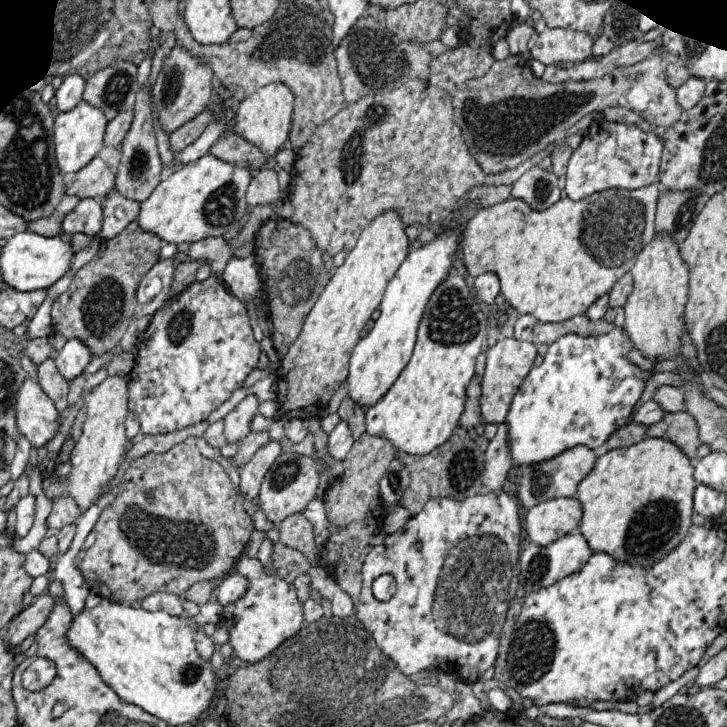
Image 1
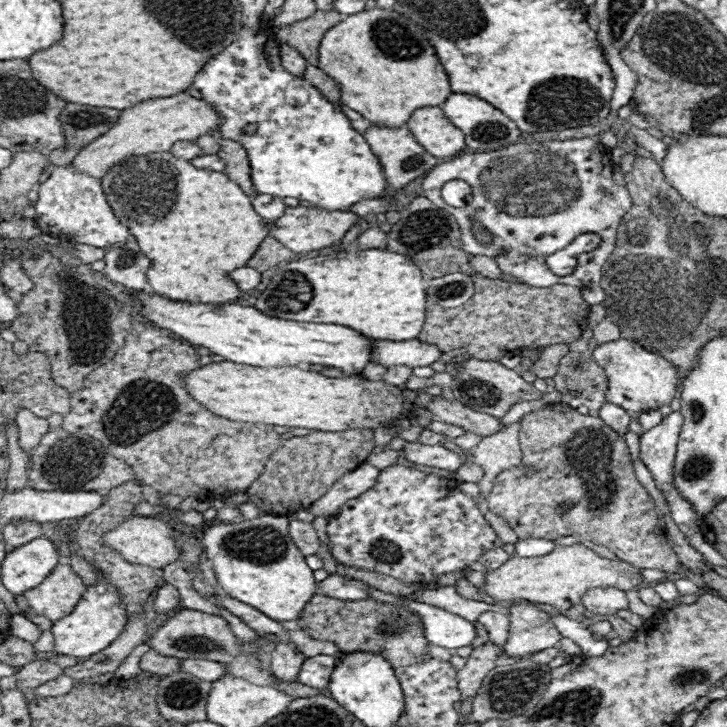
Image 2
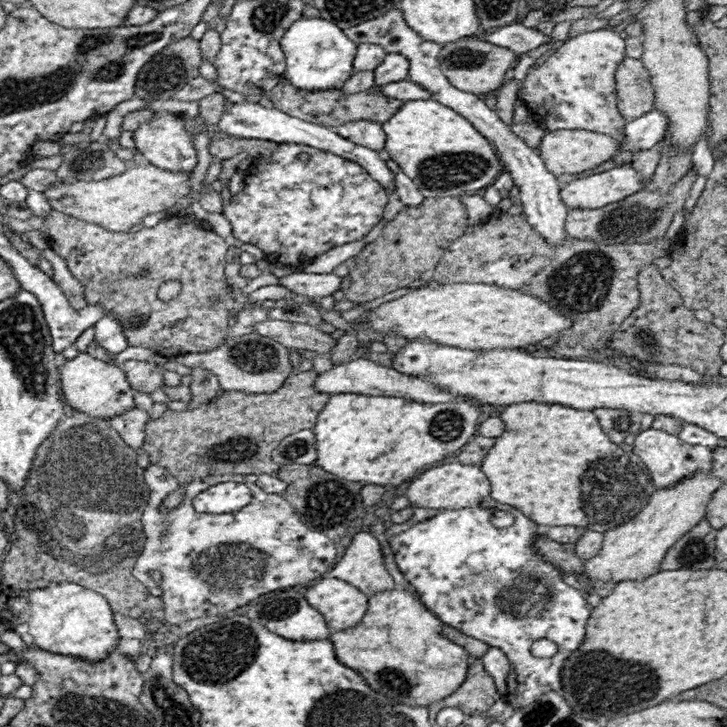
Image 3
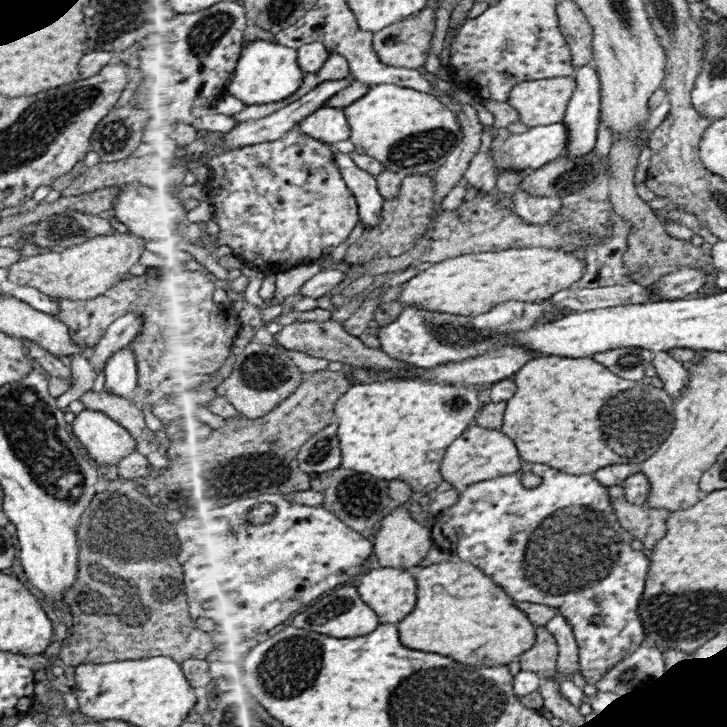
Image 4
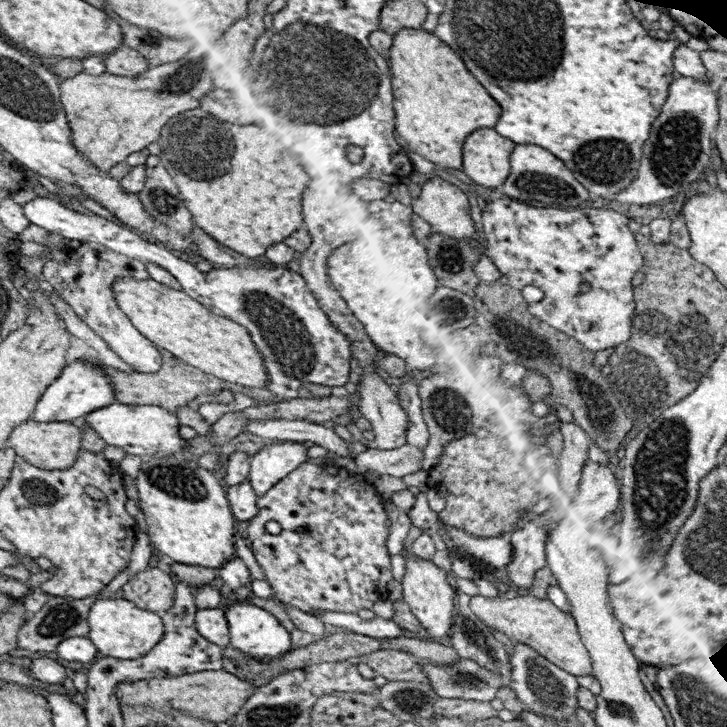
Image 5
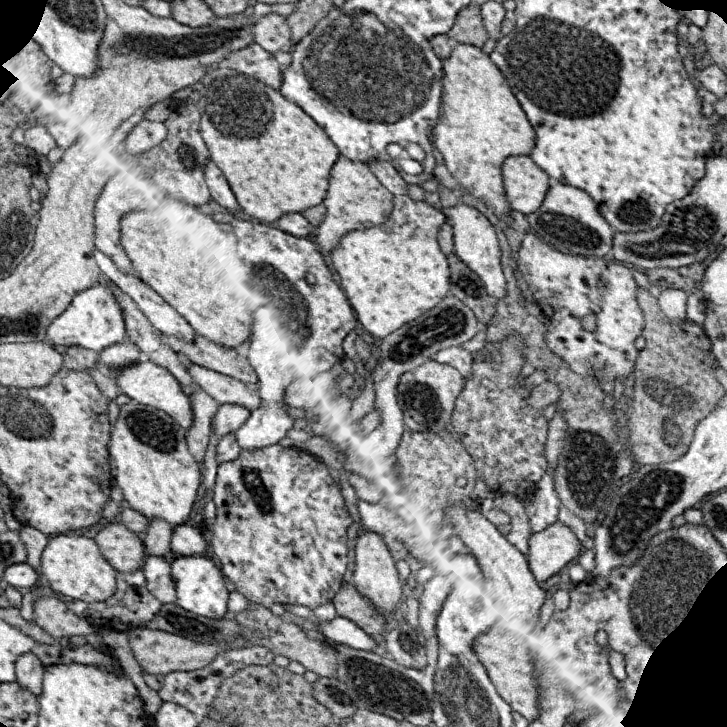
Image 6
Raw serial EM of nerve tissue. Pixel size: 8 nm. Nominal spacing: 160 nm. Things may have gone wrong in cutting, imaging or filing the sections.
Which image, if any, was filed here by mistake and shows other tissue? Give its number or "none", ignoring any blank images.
none

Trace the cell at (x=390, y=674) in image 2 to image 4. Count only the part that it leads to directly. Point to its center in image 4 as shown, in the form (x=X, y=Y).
(x=267, y=71)

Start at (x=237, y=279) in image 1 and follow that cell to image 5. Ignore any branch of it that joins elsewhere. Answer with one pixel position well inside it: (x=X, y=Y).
(x=395, y=463)

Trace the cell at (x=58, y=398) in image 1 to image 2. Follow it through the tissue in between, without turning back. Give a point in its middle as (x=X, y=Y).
(x=481, y=660)

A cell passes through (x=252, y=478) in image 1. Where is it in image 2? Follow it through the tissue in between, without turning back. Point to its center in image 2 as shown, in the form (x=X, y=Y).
(x=452, y=412)

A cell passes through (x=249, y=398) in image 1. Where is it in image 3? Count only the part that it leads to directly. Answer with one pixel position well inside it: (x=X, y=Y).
(x=318, y=285)

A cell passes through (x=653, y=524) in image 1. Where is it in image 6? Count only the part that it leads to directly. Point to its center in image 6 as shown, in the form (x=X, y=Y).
(x=480, y=123)

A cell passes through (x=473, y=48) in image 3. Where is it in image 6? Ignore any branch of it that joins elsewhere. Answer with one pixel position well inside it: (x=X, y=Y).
(x=120, y=547)

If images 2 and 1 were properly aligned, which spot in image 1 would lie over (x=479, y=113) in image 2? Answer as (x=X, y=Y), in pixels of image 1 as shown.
(x=557, y=561)

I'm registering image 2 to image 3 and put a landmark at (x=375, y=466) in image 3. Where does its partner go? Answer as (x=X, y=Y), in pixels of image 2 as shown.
(x=369, y=261)

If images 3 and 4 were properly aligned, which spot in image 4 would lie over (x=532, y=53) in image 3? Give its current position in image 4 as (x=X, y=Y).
(x=465, y=19)

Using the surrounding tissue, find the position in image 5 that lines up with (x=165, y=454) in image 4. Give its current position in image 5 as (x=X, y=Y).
(x=566, y=422)

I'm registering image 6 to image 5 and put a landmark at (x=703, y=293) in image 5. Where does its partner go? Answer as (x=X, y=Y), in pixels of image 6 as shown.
(x=708, y=367)

